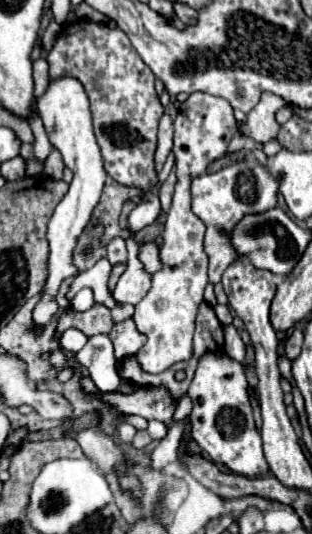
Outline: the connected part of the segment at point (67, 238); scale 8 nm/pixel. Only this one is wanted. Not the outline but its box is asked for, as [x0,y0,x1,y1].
[33,77,107,333]

